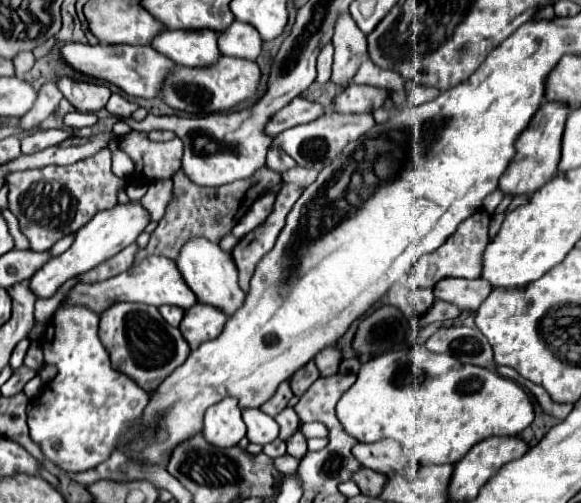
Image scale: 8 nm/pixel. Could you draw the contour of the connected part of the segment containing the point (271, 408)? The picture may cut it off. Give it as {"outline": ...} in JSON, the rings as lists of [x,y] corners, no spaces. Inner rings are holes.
{"outline":[[[285,381],[285,383],[281,383],[281,385],[279,385],[279,389],[275,391],[275,395],[273,395],[267,403],[263,403],[263,405],[261,405],[261,411],[265,411],[267,415],[275,417],[279,411],[283,411],[283,409],[289,405],[291,397],[293,397],[293,391],[289,389],[289,383]]]}

